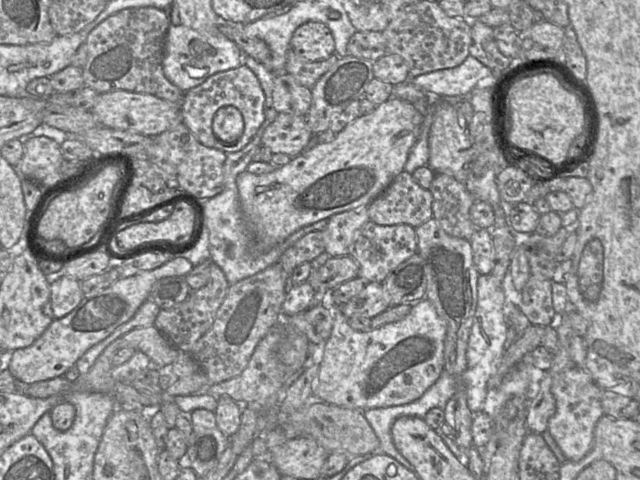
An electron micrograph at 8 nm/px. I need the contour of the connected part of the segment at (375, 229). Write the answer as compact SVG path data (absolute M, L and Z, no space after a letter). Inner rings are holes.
M369 220L355 235L348 255L357 261L359 265L358 277L367 284L369 282L382 283L391 270L415 253L417 253L417 236L414 227L406 224L384 226Z

